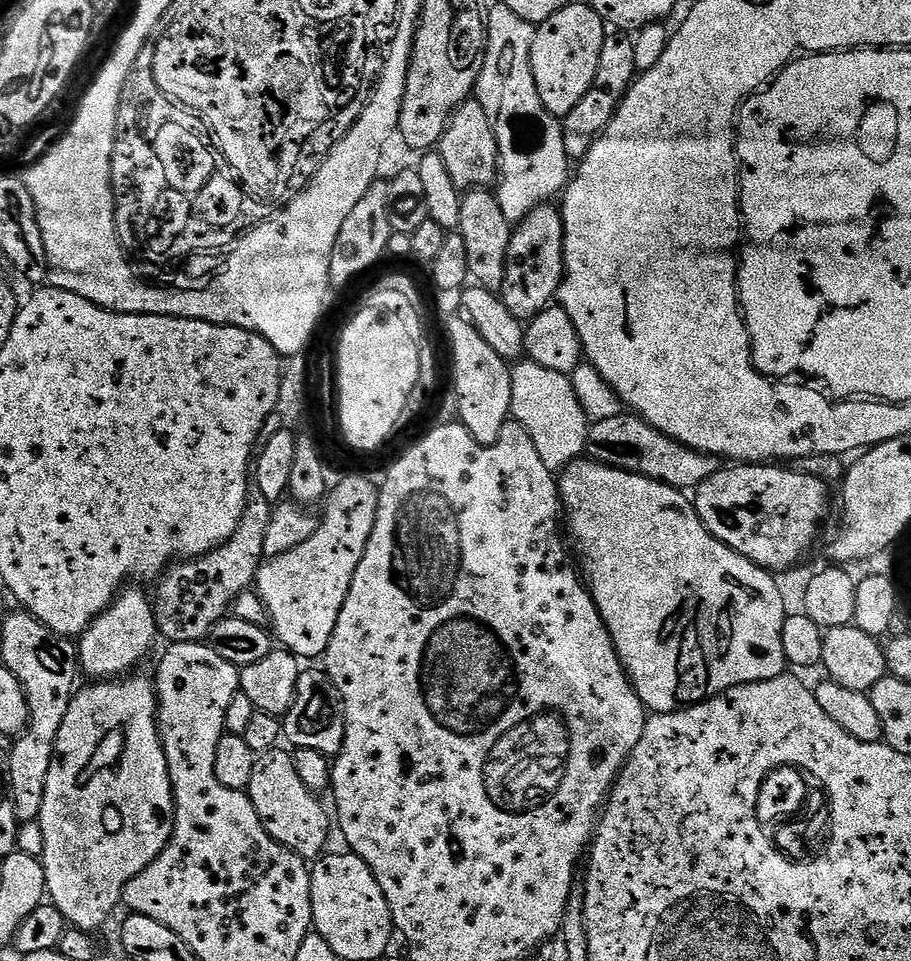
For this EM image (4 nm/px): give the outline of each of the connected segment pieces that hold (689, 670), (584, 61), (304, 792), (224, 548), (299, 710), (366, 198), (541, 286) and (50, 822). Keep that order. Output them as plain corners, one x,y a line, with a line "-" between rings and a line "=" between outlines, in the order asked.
579,458
569,464
559,473
558,483
562,512
566,517
566,532
570,540
570,535
572,535
572,540
576,543
576,552
580,555
578,568
582,573
582,579
614,642
616,657
622,662
632,689
636,691
638,698
649,713
678,712
681,708
700,704
711,696
721,696
723,692
734,686
757,684
785,675
789,667
786,650
782,650
782,626
786,609
784,609
784,596
780,593
779,586
776,585
777,577
767,568
759,568
754,562
750,562
742,554
738,554
730,546
714,538
714,534
710,534
710,530
696,513
695,503
689,497
687,500
684,497
687,495
681,489
671,488
662,482
654,482
650,478
627,472
621,468
611,468
591,458
=
574,2
538,25
530,50
530,66
538,86
538,98
542,98
542,106
550,114
562,118
582,102
582,94
590,90
594,74
598,74
598,54
602,54
605,35
604,20
588,2
=
277,746
257,755
254,775
250,777
250,786
246,791
254,810
258,810
258,818
266,834
298,854
305,862
312,862
325,855
330,812
316,801
317,793
308,788
302,778
298,778
298,770
292,761
293,753
283,752
282,749
=
249,491
242,522
226,543
195,560
173,563
159,577
155,585
156,596
154,592
156,631
163,639
165,636
168,644
207,641
216,623
231,613
234,598
255,585
260,565
266,560
266,530
270,526
273,507
273,501
268,500
266,494
=
316,666
303,669
298,678
298,690
290,710
283,716
283,739
292,743
293,749
318,750
318,754
335,758
344,741
344,703
338,699
336,687
328,681
328,673
=
378,178
362,194
358,206
350,210
350,218
342,226
342,231
338,234
338,242
334,242
334,254
330,258
330,278
331,287
344,288
355,276
363,274
367,268
372,268
380,259
385,259
388,251
388,243
392,237
392,227
390,226
390,190
389,181
=
540,204
512,229
506,258
506,278
498,293
506,310
527,322
557,299
564,280
564,217
559,207
=
128,674
123,678
104,678
92,682
89,688
81,687
70,702
70,710
66,710
66,719
62,721
62,730
58,730
58,742
54,750
54,758
50,762
50,774
46,778
46,794
42,798
42,810
38,823
42,826
44,854
42,863
46,874
47,899
64,916
71,927
84,932
95,933
112,916
116,904
121,903
124,887
131,882
150,862
154,862
162,854
162,850
170,842
172,831
176,825
176,795
172,793
170,774
166,766
164,743
160,741
160,725
156,722
156,686
151,679
137,674

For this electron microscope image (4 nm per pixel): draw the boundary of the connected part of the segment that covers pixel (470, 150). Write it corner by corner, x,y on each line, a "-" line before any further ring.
469,98
457,108
438,145
442,162
446,162
450,178
454,178
454,186
462,190
491,189
497,183
500,174
498,138
494,138
494,126
490,126
487,107
477,100

